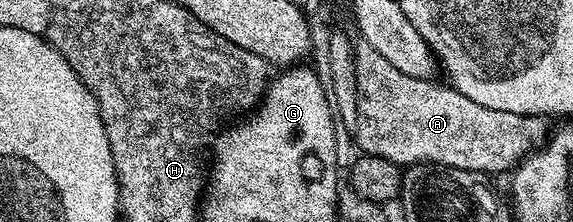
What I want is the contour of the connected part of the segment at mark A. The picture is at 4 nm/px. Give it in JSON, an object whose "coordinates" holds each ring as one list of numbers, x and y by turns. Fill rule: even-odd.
{"coordinates":[[364,41,356,44,353,60,357,82,355,142,366,155,383,157,398,165,436,165,474,173,482,173,481,171,509,173,526,155,538,150,550,134,551,127,545,124,548,122,540,115,520,115,487,109,487,105,479,105,479,101,463,97,463,93,459,93,444,82,441,84,427,79,407,77,407,73,399,73,399,69,395,69,395,65,387,61,387,57,375,53,375,49,371,49,371,45,367,45]]}

